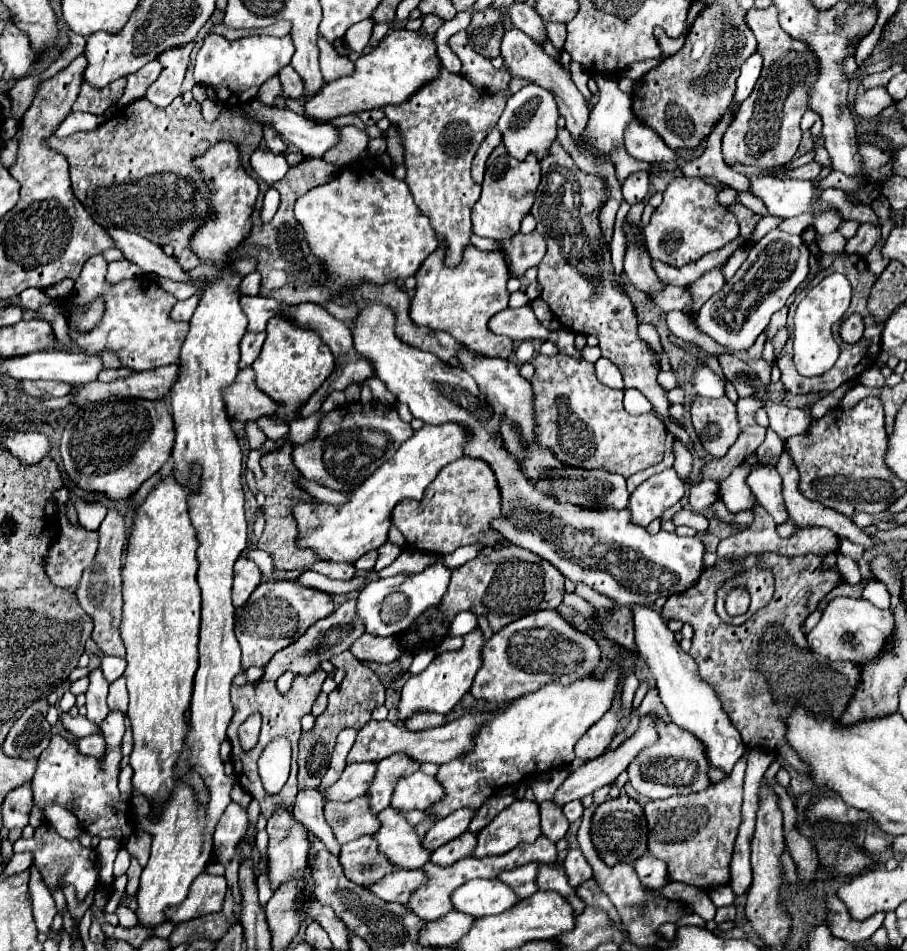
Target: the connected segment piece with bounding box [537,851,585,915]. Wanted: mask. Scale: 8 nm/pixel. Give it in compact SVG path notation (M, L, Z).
M559 851L555 863L551 863L551 865L549 865L549 863L541 863L541 865L539 865L537 887L539 887L539 889L559 891L559 893L573 905L573 913L575 913L575 915L581 915L581 911L585 909L585 903L579 899L577 889L567 883L565 871L563 871L565 855L567 855L567 851Z

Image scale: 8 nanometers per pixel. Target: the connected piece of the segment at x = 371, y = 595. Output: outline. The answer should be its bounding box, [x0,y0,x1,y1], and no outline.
[357,555,451,637]

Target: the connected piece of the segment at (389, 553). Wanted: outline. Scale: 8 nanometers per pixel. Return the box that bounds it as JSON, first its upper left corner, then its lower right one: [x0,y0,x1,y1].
[375,541,401,571]

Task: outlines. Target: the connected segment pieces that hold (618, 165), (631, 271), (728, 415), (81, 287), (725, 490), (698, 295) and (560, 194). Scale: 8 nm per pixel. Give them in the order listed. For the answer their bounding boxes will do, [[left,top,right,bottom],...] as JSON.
[[609,147,653,185],[623,204,665,293],[691,397,739,459],[61,255,187,371],[719,463,757,513],[689,267,725,325],[531,141,669,415]]

